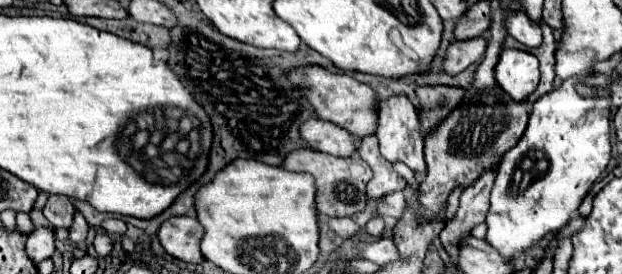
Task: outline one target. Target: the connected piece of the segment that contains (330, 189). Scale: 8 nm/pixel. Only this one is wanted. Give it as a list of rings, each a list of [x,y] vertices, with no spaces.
[[[295,150],[295,154],[289,154],[289,158],[285,158],[283,168],[291,172],[309,172],[315,178],[319,212],[329,218],[353,216],[357,212],[363,212],[367,206],[365,186],[373,178],[373,172],[361,158],[353,160],[353,158],[337,158],[317,150]]]

